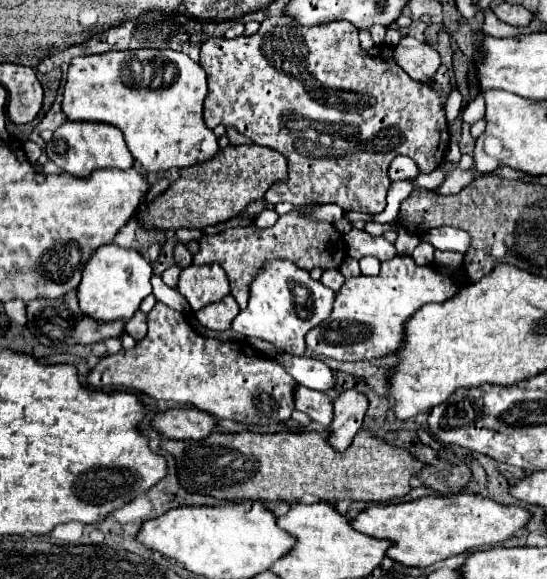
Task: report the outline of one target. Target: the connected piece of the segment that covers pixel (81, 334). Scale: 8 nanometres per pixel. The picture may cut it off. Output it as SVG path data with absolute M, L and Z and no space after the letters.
M74 293L62 295L60 299L34 299L28 303L28 329L32 331L32 335L48 347L56 347L56 345L86 345L86 343L98 343L102 339L108 337L120 337L124 333L124 321L116 319L116 321L96 321L90 319L88 315L84 315L80 311L78 305L78 297Z

